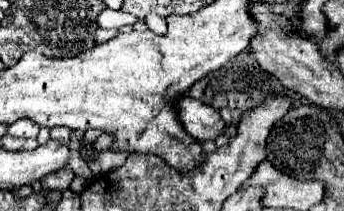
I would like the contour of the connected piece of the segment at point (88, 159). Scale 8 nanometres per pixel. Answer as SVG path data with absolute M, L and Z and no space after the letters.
M79 135L79 155L81 155L81 159L83 159L85 163L93 163L93 161L97 159L99 151L95 149L93 141L85 141L85 137Z

